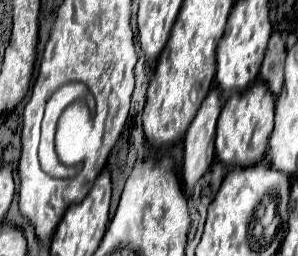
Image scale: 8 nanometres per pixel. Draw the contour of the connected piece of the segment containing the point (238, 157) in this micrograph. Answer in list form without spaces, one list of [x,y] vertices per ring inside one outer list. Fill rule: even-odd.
[[[255,82],[247,92],[227,100],[217,122],[217,160],[225,166],[251,166],[263,160],[274,126],[275,97],[265,82]]]

